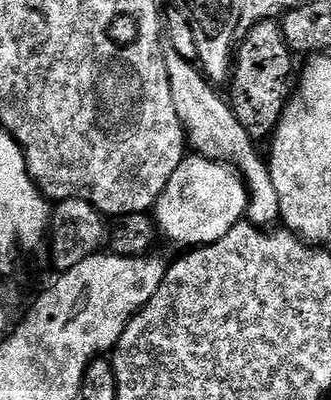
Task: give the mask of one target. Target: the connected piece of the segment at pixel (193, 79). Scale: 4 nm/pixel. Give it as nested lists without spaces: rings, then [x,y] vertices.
[[[166,52],[167,79],[171,83],[171,99],[175,99],[175,111],[185,128],[188,144],[210,160],[222,161],[238,170],[247,186],[249,195],[246,218],[257,228],[270,228],[281,218],[279,195],[271,180],[268,162],[256,147],[256,140],[233,113],[232,104],[220,97],[204,76],[201,69],[190,58],[177,52]]]

